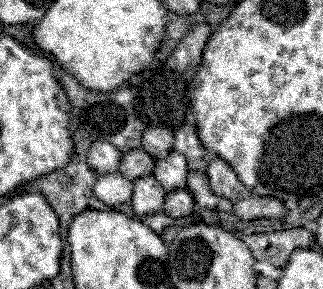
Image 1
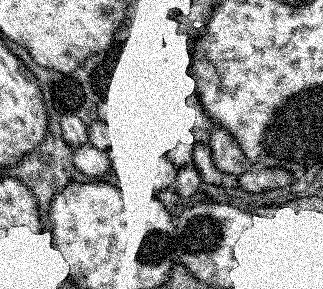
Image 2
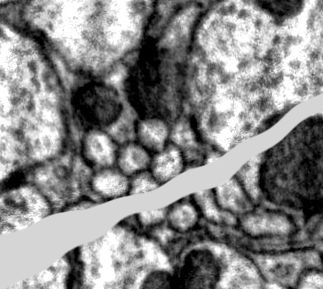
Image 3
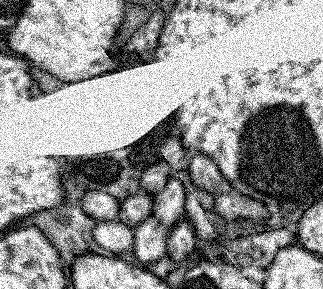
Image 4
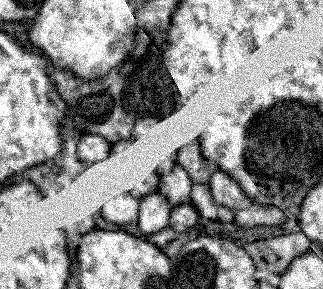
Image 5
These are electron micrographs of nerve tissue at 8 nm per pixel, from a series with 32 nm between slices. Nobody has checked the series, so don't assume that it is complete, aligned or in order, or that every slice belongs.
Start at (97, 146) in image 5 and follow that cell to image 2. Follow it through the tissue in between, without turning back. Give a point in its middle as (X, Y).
(74, 131)

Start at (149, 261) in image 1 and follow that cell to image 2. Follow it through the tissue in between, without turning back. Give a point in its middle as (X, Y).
(101, 232)

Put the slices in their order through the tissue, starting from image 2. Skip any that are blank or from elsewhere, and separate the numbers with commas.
2, 3, 1, 4, 5

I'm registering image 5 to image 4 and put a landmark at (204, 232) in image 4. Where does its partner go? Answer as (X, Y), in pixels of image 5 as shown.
(207, 214)

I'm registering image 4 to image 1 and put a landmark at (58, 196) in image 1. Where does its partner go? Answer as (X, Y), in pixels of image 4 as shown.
(55, 233)

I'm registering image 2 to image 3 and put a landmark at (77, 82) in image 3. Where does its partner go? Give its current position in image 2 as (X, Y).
(50, 76)

